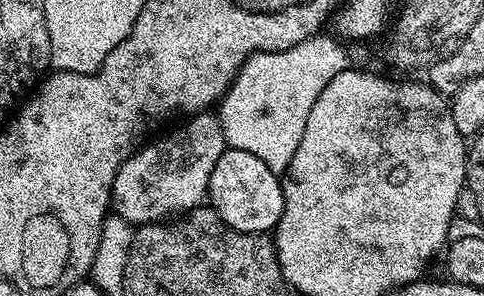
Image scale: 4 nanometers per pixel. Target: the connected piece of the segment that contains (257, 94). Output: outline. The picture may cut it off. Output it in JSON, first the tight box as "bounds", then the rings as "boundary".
{"bounds":[218,36,350,175],"boundary":[[[324,36],[308,37],[284,51],[255,53],[245,61],[240,76],[232,80],[232,86],[218,105],[227,148],[258,155],[278,175],[288,172],[290,159],[294,159],[294,151],[302,143],[310,107],[326,91],[326,83],[350,67],[345,46],[335,36]]]}

